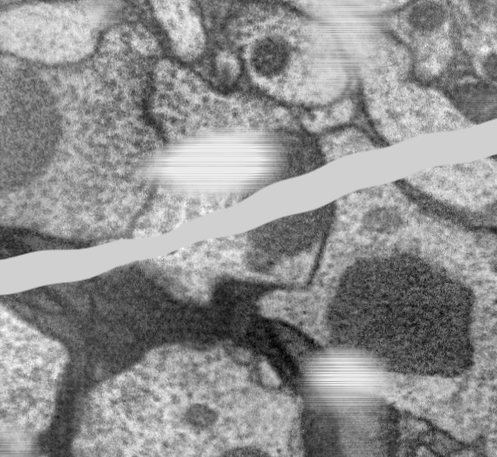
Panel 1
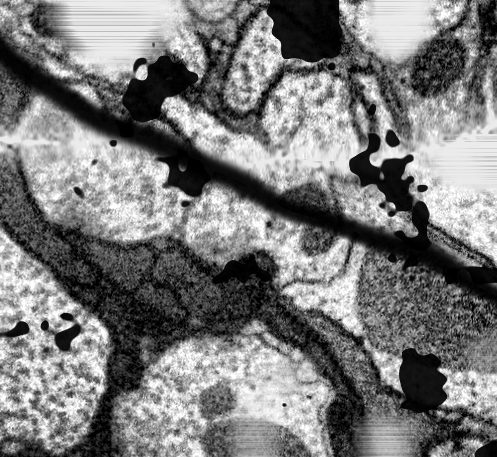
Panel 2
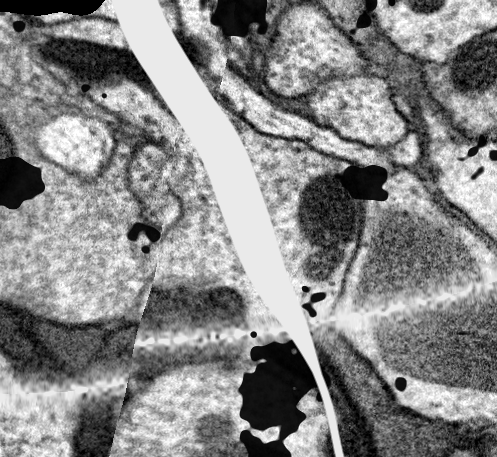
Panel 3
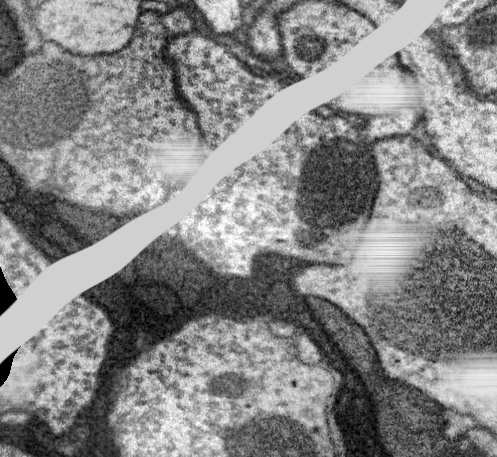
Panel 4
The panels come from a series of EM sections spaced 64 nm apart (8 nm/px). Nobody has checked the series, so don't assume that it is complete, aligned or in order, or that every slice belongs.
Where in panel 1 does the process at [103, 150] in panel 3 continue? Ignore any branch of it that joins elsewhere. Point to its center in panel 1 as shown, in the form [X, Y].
[42, 30]

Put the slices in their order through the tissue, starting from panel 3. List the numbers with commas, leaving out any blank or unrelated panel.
3, 2, 4, 1

